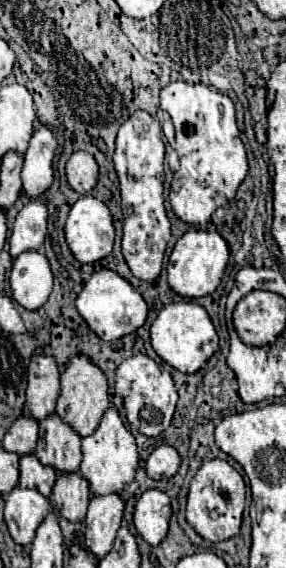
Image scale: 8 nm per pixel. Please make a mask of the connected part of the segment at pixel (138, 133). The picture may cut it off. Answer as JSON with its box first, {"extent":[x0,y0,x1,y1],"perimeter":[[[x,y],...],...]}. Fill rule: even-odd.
{"extent":[114,110,170,280],"perimeter":[[[144,110],[134,112],[118,130],[114,166],[120,180],[124,212],[122,254],[132,274],[140,280],[156,280],[162,270],[166,244],[170,240],[170,220],[164,208],[164,140],[160,124]]]}

